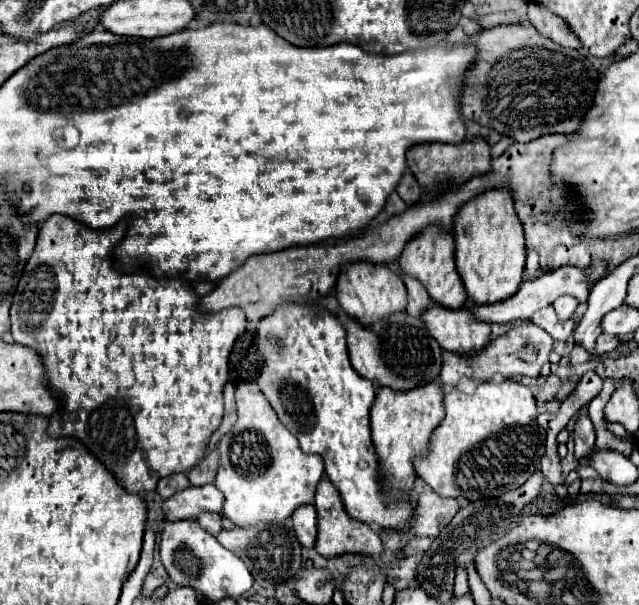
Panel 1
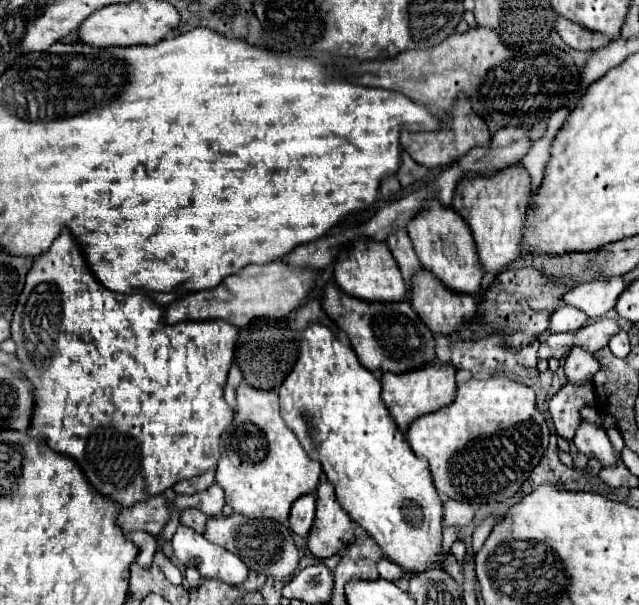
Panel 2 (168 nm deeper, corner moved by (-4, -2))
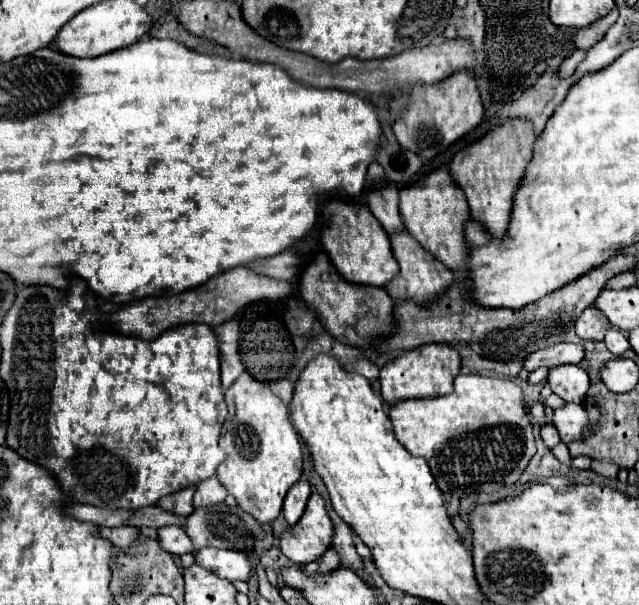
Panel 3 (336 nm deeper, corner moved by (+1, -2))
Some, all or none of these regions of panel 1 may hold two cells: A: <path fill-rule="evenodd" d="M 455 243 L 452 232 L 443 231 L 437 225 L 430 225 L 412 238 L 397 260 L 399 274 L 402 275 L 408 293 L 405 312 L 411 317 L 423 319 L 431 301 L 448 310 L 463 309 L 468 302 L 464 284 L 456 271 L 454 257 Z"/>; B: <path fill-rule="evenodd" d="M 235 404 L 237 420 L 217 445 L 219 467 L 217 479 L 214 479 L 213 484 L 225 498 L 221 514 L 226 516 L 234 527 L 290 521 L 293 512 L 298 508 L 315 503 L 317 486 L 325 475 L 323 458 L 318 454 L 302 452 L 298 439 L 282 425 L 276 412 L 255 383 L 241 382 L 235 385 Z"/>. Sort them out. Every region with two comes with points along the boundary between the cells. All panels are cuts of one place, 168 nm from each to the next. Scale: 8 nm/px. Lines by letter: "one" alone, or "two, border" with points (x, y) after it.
A: two, border (402, 276), (404, 274), (416, 279), (427, 291), (431, 300)
B: one

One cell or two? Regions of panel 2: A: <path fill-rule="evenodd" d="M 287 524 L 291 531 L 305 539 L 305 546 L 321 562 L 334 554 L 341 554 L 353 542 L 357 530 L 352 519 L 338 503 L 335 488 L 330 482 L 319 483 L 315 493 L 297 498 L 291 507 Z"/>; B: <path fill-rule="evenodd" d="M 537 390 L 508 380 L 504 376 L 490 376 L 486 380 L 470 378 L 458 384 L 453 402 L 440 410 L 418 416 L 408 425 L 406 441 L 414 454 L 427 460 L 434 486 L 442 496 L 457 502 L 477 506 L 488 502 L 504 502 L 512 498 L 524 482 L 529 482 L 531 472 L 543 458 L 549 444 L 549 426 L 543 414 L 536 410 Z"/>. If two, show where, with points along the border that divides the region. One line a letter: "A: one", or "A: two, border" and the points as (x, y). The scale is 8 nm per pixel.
A: two, border (315, 493), (314, 519), (305, 538)
B: one

